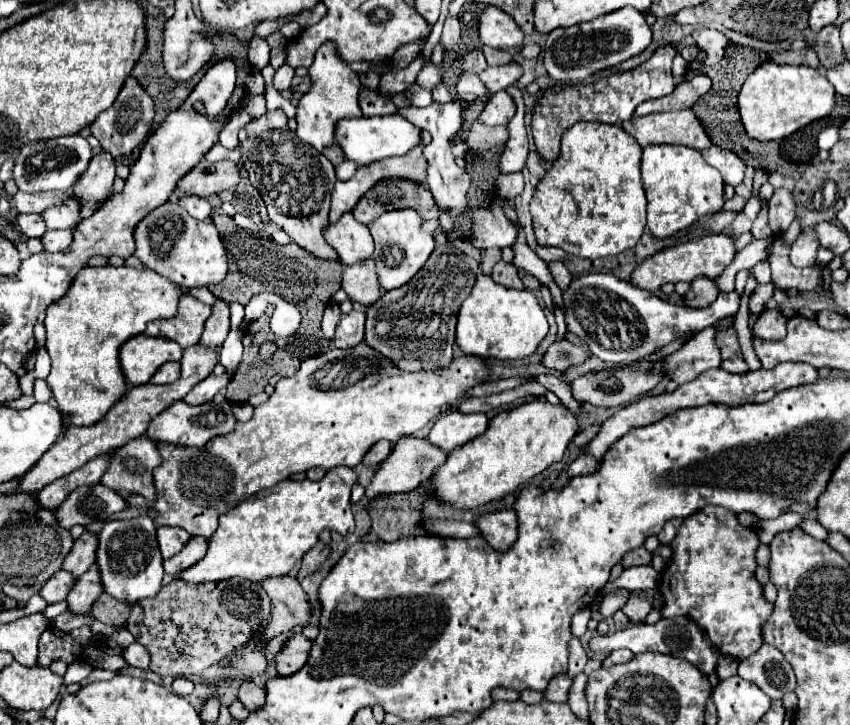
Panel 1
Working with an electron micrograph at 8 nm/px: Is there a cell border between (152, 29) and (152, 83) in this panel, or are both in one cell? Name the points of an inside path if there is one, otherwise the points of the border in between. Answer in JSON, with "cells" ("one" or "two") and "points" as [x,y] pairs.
{"cells":"one","points":[[153,56]]}

